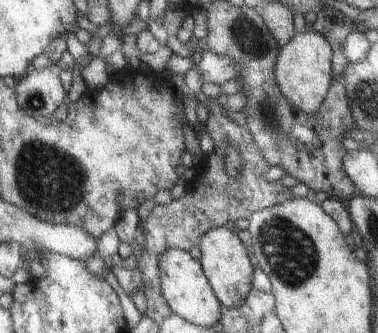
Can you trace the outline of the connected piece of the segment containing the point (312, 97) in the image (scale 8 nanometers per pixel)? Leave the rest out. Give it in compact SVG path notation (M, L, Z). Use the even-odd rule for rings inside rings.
M309 28L303 33L295 32L295 35L289 39L289 43L282 46L276 67L277 83L281 86L285 97L289 98L291 105L297 106L297 109L309 115L321 111L329 88L332 87L332 80L335 79L332 53L332 44L328 38Z

